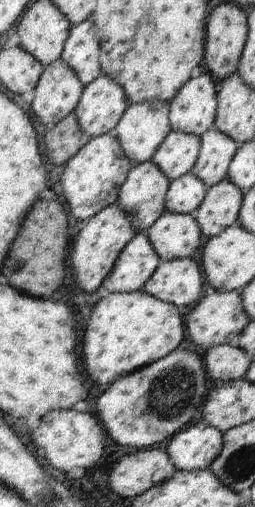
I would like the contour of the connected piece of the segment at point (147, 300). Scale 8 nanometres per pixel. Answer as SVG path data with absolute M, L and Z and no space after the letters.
M142 290L135 292L110 292L94 304L82 339L84 371L94 385L106 385L120 376L150 365L169 353L184 339L186 324L178 308L152 297Z

